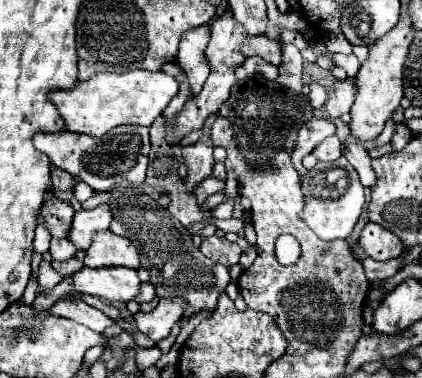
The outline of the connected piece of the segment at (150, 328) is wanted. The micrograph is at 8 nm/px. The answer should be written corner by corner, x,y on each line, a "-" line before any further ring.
178,297
178,299
160,299
156,309
150,313
136,313
134,321
136,327
148,335
154,343
158,343
160,339
170,335
172,325
184,317
184,311
188,309
186,299

